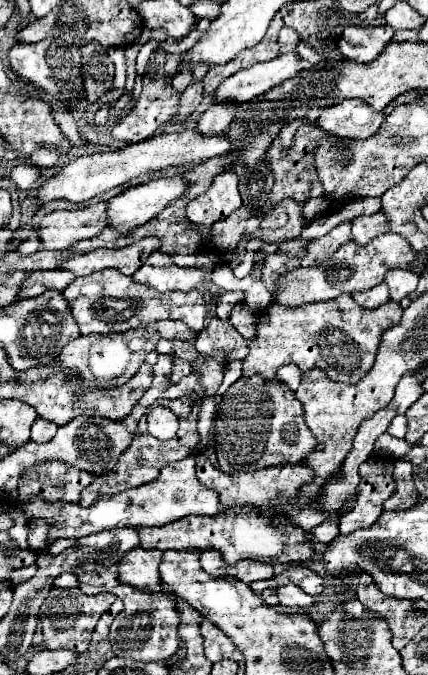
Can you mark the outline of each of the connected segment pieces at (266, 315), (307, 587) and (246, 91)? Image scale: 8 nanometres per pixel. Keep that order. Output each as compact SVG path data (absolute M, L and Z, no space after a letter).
M338 296L326 302L304 304L302 308L282 308L270 304L258 316L256 334L248 340L248 356L242 360L242 376L262 376L272 380L276 370L284 364L296 364L302 372L310 368L322 368L336 382L356 384L372 366L380 334L398 324L402 318L402 306L388 300L380 308L360 308L352 296Z
M290 566L290 568L286 568L282 574L278 574L274 578L260 580L260 582L252 582L252 590L260 594L266 588L276 588L290 584L290 582L296 584L296 586L300 586L310 596L322 594L322 584L324 584L322 576L318 576L314 570L310 570L306 566Z
M280 54L274 60L254 64L246 70L236 72L234 76L226 78L218 90L216 90L216 100L232 100L232 102L248 102L264 92L272 90L274 86L282 84L284 80L298 76L300 72L302 58L298 54Z

